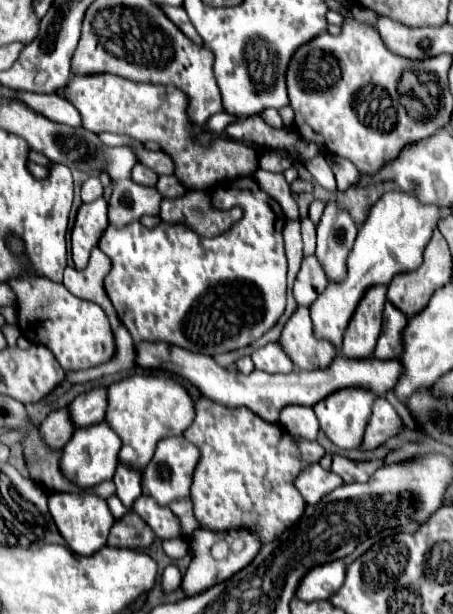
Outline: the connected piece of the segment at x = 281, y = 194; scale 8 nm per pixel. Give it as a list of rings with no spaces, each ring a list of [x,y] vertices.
[[[258,168],[254,172],[254,178],[258,180],[258,184],[282,206],[282,212],[286,214],[286,218],[298,218],[298,204],[294,202],[288,182],[284,178],[282,172],[266,172],[262,168]]]

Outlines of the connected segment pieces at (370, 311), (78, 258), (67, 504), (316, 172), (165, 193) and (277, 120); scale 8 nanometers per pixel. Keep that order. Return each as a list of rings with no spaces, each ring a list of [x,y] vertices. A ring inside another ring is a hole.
[[[372,286],[366,290],[344,334],[344,346],[342,346],[344,356],[348,358],[372,356],[380,334],[384,302],[386,302],[386,286]]]
[[[104,196],[90,204],[82,204],[78,208],[74,228],[70,234],[72,242],[72,260],[78,270],[84,270],[88,266],[90,250],[98,244],[100,236],[104,234],[108,222],[106,222],[106,212],[108,212],[108,202]]]
[[[54,492],[48,498],[48,508],[50,508],[50,514],[52,514],[62,538],[66,540],[66,544],[72,552],[76,552],[80,556],[90,556],[106,544],[108,532],[114,524],[114,516],[104,498],[100,498],[92,492],[82,492],[82,494]]]
[[[318,155],[305,162],[307,170],[310,172],[313,180],[321,184],[324,188],[335,193],[337,184],[330,165],[323,155]]]
[[[172,174],[160,175],[156,185],[163,197],[175,198],[186,192],[185,186]]]
[[[266,109],[264,110],[264,112],[261,113],[261,117],[264,119],[264,121],[274,127],[274,128],[282,128],[284,127],[284,124],[283,124],[283,121],[282,121],[282,118],[278,112],[278,110],[276,109]]]

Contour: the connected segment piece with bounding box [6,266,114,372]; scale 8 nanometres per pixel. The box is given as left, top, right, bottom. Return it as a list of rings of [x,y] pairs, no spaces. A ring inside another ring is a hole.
[[[30,266],[30,270],[24,270],[20,276],[12,276],[8,282],[6,282],[8,286],[10,286],[10,290],[14,292],[14,296],[16,296],[16,306],[18,306],[18,328],[20,328],[20,332],[30,340],[30,342],[34,342],[34,344],[42,344],[42,346],[46,346],[48,350],[52,350],[52,354],[56,356],[56,360],[58,360],[58,364],[66,370],[66,372],[76,372],[76,370],[86,370],[86,368],[94,368],[94,366],[100,366],[100,364],[106,364],[108,360],[112,360],[112,356],[114,356],[114,334],[112,334],[112,328],[110,328],[110,322],[108,322],[108,318],[106,318],[106,314],[102,312],[102,308],[100,306],[96,306],[94,302],[88,302],[88,300],[80,300],[80,298],[76,298],[76,296],[72,296],[66,288],[64,288],[64,284],[58,284],[58,282],[52,282],[52,280],[48,280],[48,278],[44,278],[44,276],[40,276],[40,274],[36,274],[36,272],[32,272],[32,266]]]

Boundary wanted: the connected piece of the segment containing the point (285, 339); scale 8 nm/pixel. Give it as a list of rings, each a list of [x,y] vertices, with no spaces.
[[[298,308],[286,322],[282,336],[278,340],[280,348],[288,354],[288,358],[298,370],[326,368],[336,356],[332,344],[316,340],[312,336],[310,324],[312,322],[308,316],[308,308]]]

